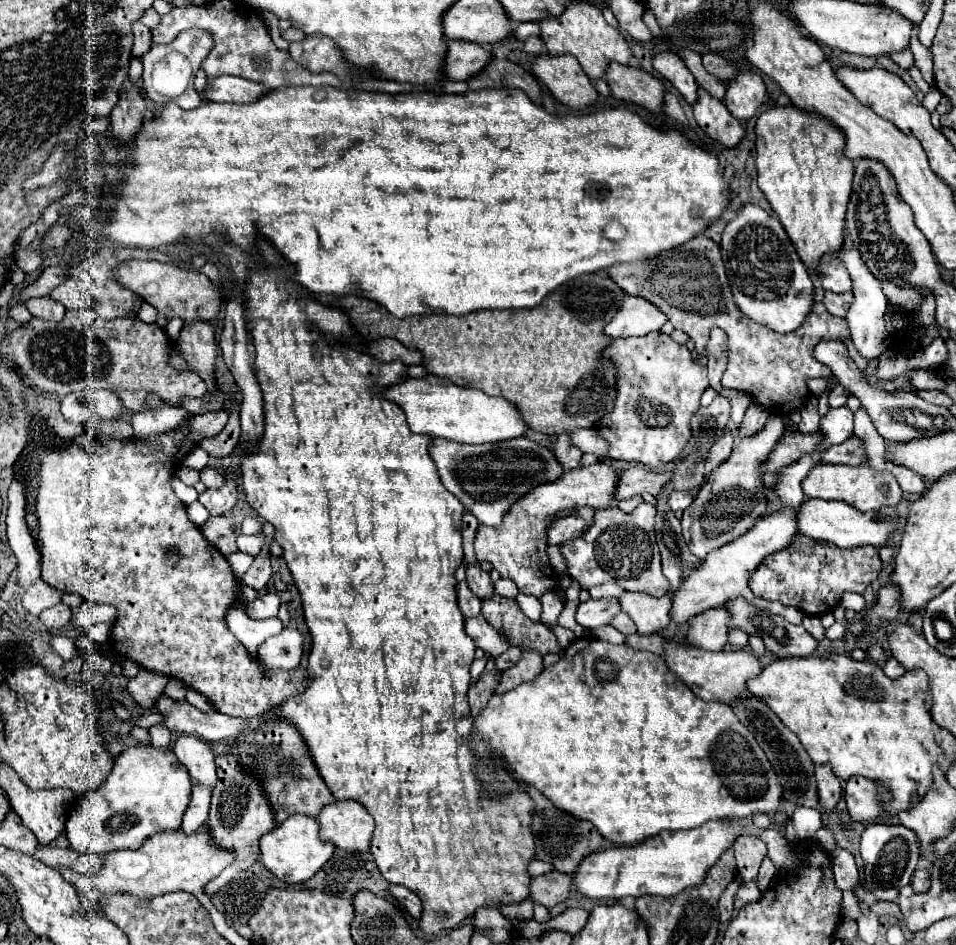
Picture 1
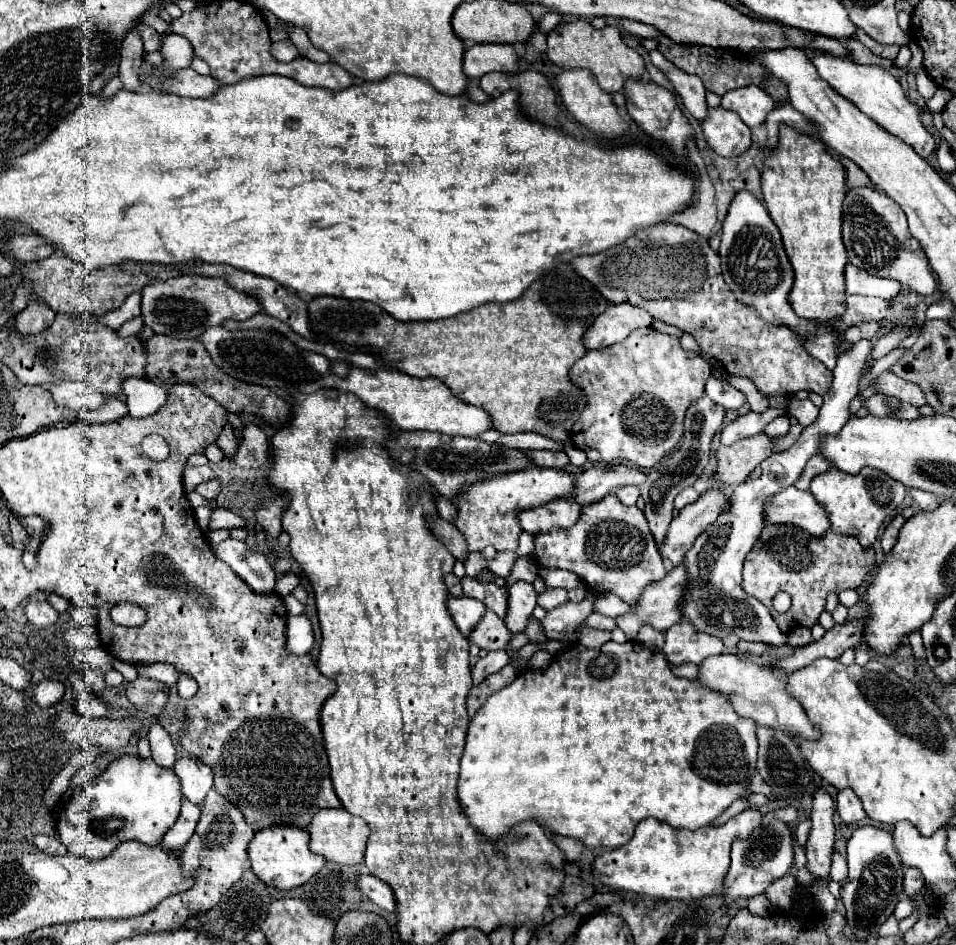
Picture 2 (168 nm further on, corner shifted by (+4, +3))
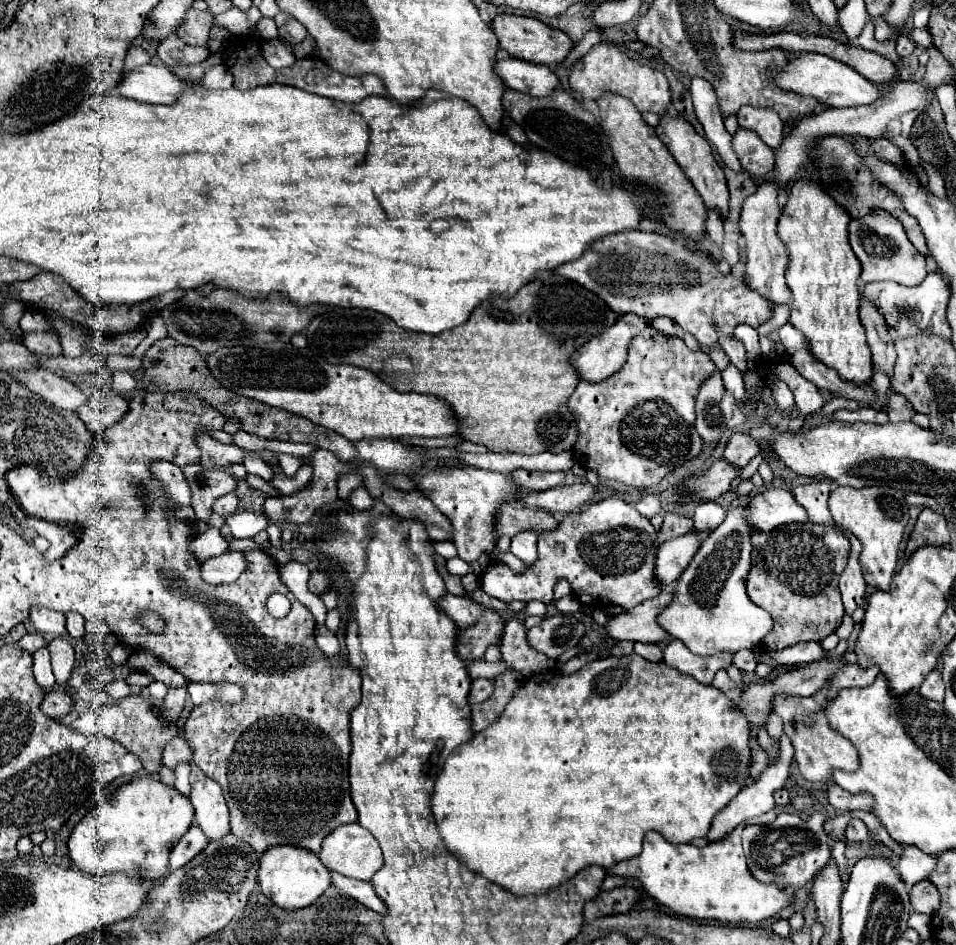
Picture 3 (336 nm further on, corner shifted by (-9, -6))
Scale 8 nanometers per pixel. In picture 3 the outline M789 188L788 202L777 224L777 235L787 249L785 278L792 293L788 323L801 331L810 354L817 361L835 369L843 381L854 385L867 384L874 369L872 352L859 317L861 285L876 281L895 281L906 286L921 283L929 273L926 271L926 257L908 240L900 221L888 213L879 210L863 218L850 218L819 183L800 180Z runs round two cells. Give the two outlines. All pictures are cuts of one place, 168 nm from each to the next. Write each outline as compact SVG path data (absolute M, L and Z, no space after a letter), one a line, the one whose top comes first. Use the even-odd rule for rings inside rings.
M800 180L790 185L777 235L787 249L785 278L792 293L788 323L801 331L810 354L835 369L843 381L864 385L873 377L873 357L860 322L861 265L848 240L851 218L819 183Z
M879 210L863 218L851 218L848 240L861 265L860 285L876 281L895 281L913 286L921 283L929 273L926 271L926 257L908 240L900 221L888 213Z

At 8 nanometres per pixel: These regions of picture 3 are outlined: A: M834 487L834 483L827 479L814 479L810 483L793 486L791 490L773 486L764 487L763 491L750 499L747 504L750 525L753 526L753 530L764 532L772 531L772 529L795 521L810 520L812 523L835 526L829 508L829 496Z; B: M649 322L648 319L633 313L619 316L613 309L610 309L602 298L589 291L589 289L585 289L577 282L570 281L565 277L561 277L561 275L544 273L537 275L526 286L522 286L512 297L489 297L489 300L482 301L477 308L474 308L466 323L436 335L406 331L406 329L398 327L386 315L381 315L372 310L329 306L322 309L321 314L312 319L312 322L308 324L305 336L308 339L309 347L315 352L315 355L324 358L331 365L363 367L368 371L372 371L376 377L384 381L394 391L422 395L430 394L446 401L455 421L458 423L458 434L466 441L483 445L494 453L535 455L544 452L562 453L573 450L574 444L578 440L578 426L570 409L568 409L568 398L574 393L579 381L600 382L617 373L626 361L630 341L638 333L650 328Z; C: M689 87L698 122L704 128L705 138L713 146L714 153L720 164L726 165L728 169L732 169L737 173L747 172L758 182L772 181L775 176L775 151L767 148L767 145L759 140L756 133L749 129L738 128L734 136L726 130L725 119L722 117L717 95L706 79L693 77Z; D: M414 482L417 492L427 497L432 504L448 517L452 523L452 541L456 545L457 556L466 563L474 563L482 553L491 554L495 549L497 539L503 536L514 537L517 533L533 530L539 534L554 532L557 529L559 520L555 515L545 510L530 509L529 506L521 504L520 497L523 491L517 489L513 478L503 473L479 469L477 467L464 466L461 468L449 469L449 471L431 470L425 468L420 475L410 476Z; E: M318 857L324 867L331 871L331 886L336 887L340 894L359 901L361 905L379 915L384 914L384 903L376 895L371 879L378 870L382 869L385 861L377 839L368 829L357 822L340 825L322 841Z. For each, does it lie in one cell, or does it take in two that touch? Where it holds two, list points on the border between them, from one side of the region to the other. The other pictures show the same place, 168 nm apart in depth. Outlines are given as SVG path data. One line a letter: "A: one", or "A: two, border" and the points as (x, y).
A: two, border (791, 490), (791, 495), (803, 508), (809, 519)
B: two, border (619, 316), (610, 326), (580, 344), (569, 356), (570, 364), (579, 380)
C: two, border (733, 136), (732, 148), (745, 171)
D: two, border (518, 500), (505, 502), (495, 513), (495, 529), (498, 538)
E: two, border (331, 872), (335, 871), (351, 878), (370, 882)

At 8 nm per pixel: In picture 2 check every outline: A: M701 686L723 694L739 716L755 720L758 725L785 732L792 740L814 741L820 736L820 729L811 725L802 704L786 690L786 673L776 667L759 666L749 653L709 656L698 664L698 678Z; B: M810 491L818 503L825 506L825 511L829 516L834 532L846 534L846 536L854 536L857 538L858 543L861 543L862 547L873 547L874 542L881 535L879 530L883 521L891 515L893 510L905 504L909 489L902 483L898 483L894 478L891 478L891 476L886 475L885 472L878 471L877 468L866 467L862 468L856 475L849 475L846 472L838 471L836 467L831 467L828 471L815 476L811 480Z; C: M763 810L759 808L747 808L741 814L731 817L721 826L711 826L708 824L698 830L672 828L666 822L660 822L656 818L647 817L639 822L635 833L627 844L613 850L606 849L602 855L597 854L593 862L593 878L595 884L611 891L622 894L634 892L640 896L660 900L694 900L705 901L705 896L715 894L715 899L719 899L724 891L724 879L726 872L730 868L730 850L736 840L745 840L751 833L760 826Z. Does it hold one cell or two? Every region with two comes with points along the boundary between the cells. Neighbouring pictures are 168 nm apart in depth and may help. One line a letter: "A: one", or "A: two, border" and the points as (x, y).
A: one
B: one
C: one

